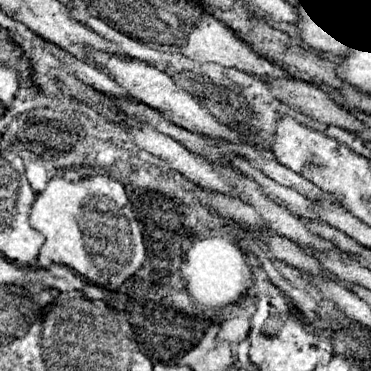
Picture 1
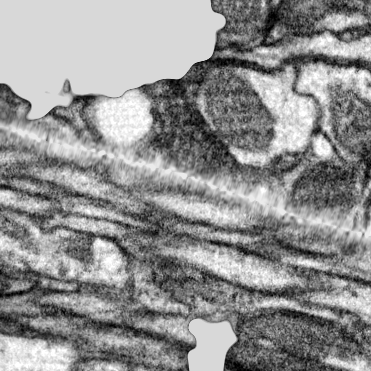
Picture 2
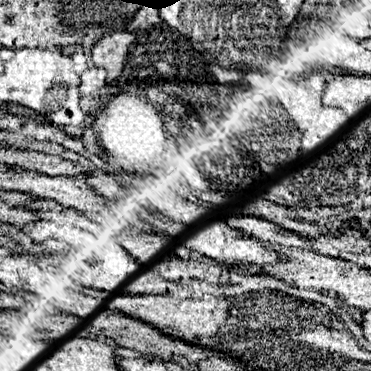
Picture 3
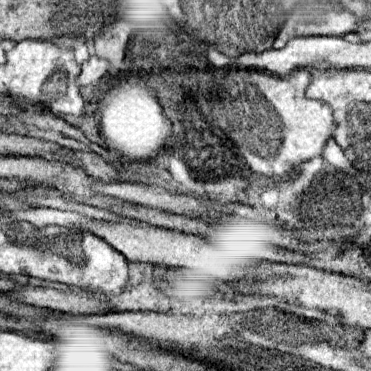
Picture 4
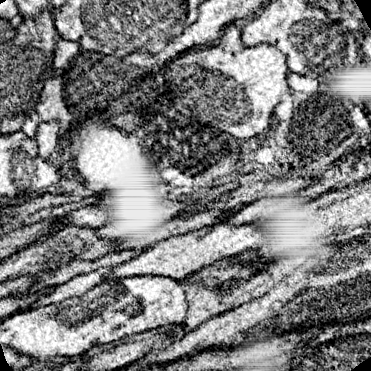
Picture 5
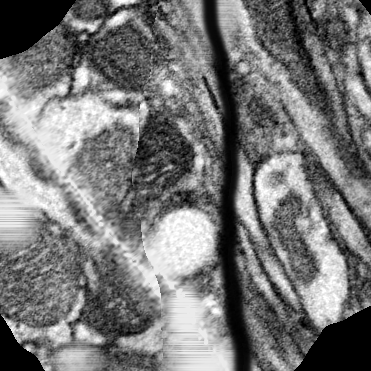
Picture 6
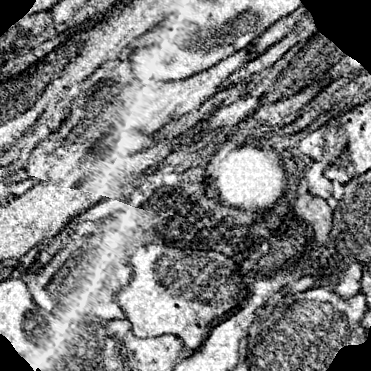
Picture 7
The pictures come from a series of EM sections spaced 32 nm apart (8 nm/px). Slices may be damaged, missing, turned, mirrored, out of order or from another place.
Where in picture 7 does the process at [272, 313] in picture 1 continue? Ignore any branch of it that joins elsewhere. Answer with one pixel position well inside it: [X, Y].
[348, 145]

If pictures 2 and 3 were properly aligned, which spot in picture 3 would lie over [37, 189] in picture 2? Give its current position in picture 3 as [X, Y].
[28, 199]

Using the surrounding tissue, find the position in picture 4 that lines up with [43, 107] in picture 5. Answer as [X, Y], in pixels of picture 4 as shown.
[104, 45]

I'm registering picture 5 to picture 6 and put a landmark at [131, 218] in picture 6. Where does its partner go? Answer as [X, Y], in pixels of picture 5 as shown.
[163, 119]

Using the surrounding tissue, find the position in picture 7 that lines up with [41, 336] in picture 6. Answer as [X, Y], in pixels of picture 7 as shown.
[360, 325]

